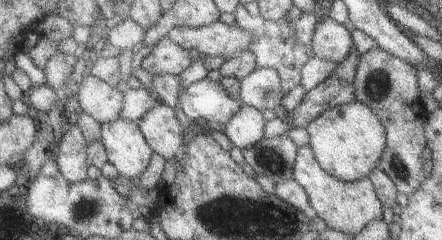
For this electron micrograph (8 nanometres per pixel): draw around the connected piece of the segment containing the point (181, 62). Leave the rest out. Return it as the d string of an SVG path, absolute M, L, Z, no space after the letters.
M163 36L152 46L150 54L142 60L140 68L152 75L170 73L179 76L190 66L191 62L189 50L183 49L174 44L167 36Z

